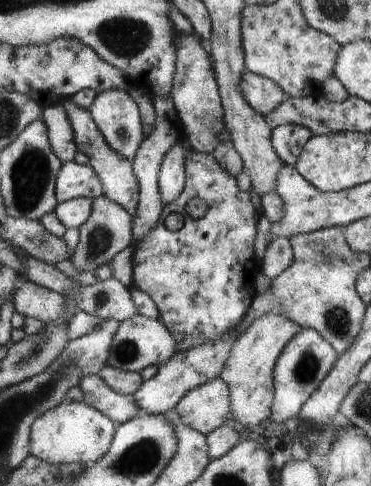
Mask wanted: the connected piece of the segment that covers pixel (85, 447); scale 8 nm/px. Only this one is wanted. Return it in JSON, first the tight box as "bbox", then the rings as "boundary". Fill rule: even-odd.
{"bbox":[30,400,117,465],"boundary":[[[63,400],[60,406],[48,410],[32,426],[30,454],[51,464],[93,465],[102,460],[102,456],[106,456],[114,442],[116,431],[117,424],[97,408],[92,408],[85,402]]]}

